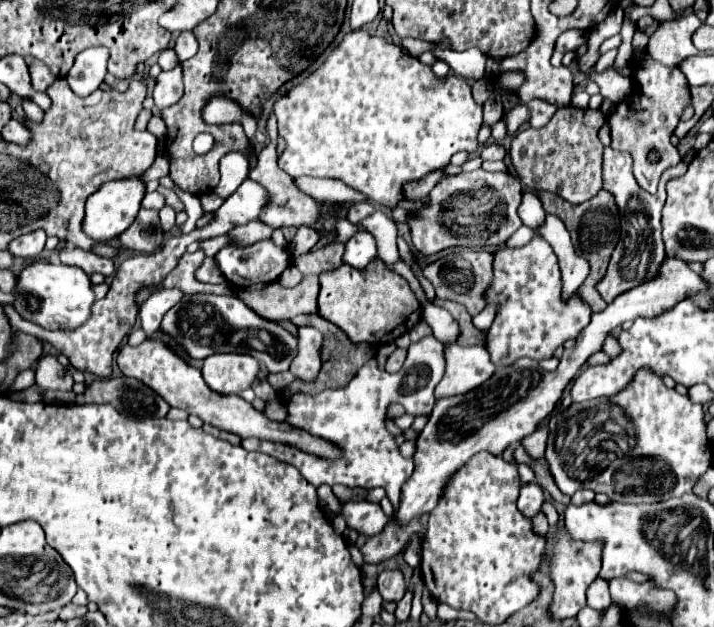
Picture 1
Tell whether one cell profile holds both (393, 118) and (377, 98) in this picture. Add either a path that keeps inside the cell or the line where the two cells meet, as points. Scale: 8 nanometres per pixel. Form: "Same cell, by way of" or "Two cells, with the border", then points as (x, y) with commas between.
Same cell, by way of (392, 103)

